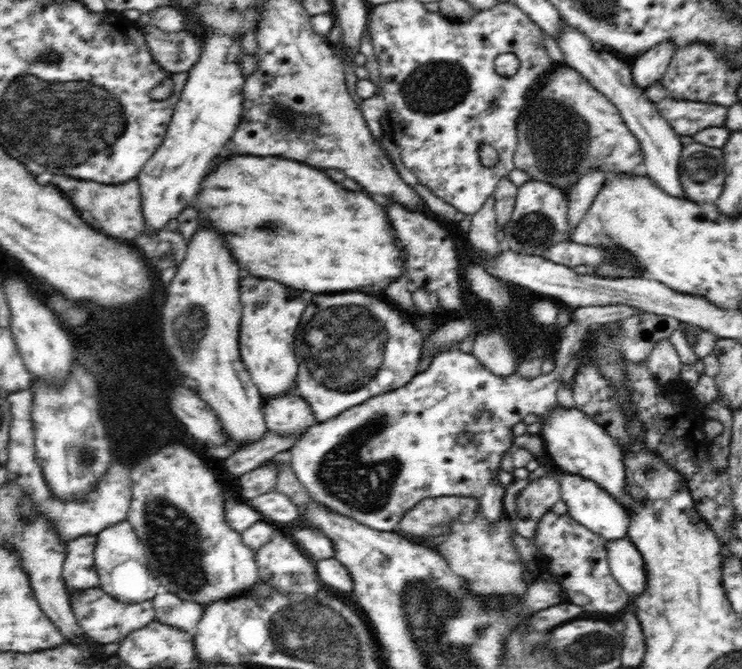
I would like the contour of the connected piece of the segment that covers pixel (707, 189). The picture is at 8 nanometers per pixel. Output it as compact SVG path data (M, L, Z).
M696 141L688 146L683 146L679 162L679 173L686 200L699 205L714 203L722 194L726 178L723 149L710 148Z

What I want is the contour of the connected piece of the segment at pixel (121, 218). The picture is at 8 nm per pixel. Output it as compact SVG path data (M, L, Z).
M46 172L46 174L40 174L36 180L40 184L54 184L56 188L60 188L62 194L66 194L66 198L78 210L88 210L104 228L102 232L106 232L108 236L114 236L118 240L120 238L122 240L135 240L146 235L147 224L145 224L143 214L141 214L141 192L139 182L136 179L120 183L120 186L106 186L106 184L84 182L84 180L76 180L76 178L68 178L68 176L52 176Z

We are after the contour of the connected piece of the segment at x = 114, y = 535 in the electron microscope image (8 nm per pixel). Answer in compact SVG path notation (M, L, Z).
M122 520L96 534L94 546L95 567L99 574L99 587L112 598L134 604L153 599L158 594L159 580L149 567L147 553L134 527Z

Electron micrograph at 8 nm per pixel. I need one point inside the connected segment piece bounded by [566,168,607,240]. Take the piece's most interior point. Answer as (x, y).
(580, 196)

